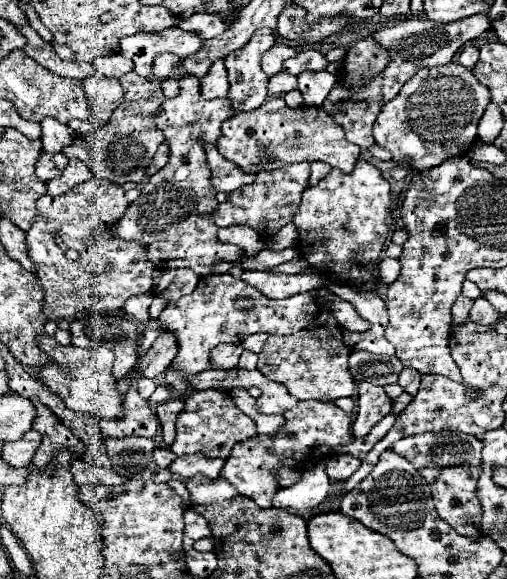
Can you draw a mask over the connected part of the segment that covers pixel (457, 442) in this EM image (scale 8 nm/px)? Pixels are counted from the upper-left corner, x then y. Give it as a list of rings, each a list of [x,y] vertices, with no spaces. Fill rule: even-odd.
[[[416,434],[412,438],[404,438],[392,446],[392,450],[404,456],[412,466],[422,474],[422,478],[432,488],[432,498],[438,510],[438,516],[448,522],[460,536],[476,538],[482,536],[480,520],[480,500],[476,498],[476,482],[480,474],[480,452],[482,442],[476,436],[468,434]]]

